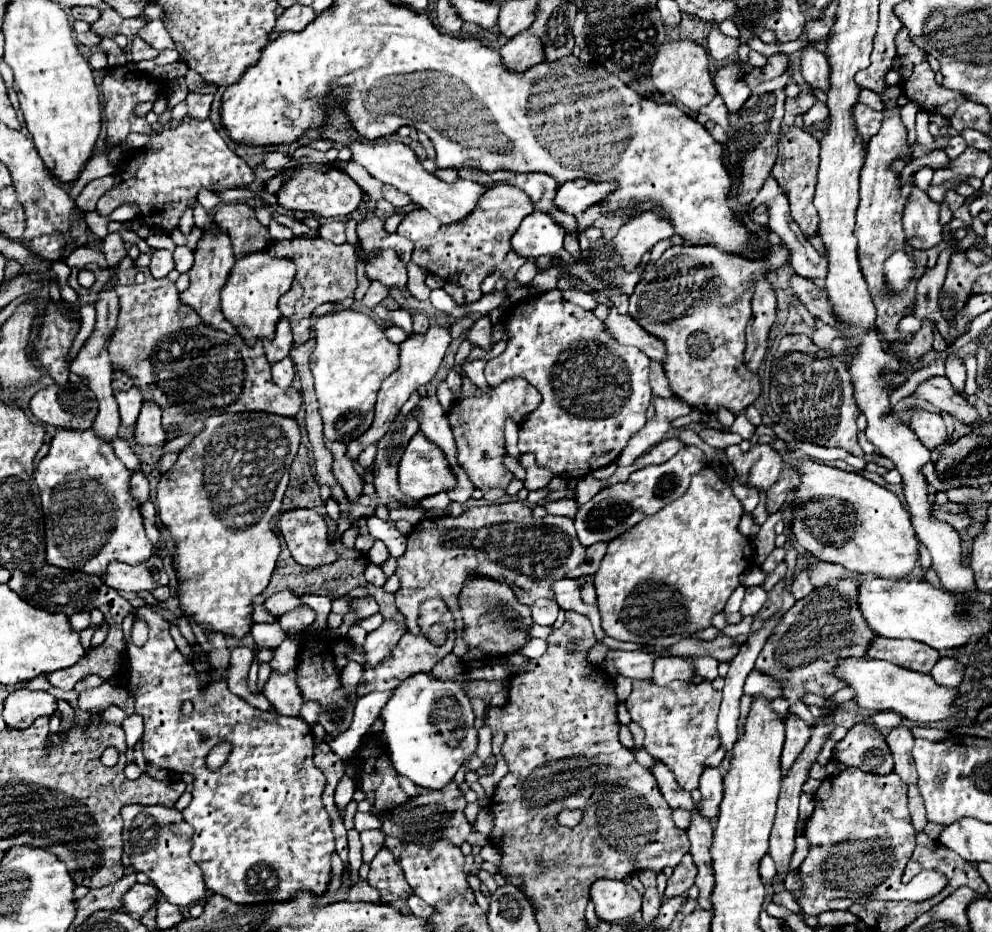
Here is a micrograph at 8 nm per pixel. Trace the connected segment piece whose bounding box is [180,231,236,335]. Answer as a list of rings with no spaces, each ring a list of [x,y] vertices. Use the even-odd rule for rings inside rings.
[[[204,231],[202,239],[198,243],[198,249],[194,251],[194,265],[188,273],[190,287],[184,293],[180,293],[180,303],[194,309],[204,325],[218,329],[218,331],[226,331],[228,335],[236,335],[236,329],[232,327],[232,323],[228,323],[224,319],[224,315],[220,311],[220,291],[228,283],[232,265],[234,265],[234,259],[232,259],[232,247],[228,247],[228,239],[224,239],[224,235],[220,235],[220,231],[216,235]]]

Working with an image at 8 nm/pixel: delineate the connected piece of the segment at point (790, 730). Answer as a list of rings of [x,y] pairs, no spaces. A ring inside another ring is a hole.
[[[788,715],[786,719],[786,743],[784,743],[784,751],[782,751],[782,773],[786,773],[792,763],[798,759],[798,755],[802,753],[802,749],[806,747],[808,739],[810,739],[810,725],[804,723],[802,719],[798,719],[796,715]]]

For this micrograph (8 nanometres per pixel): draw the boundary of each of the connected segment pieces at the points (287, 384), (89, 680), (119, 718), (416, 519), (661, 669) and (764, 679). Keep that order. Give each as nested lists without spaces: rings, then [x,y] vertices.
[[[286,357],[286,359],[282,359],[282,361],[278,361],[278,363],[272,365],[274,383],[278,387],[282,387],[282,389],[290,389],[292,387],[294,375],[296,375],[296,371],[294,371],[294,365],[292,365],[292,359],[290,357]]]
[[[88,675],[88,677],[84,677],[82,681],[78,681],[74,689],[80,693],[80,691],[84,691],[84,689],[98,687],[98,685],[102,685],[102,683],[104,683],[104,679],[102,679],[102,677],[98,677],[98,675]]]
[[[110,705],[110,707],[104,709],[104,713],[102,713],[100,719],[102,719],[104,723],[110,723],[110,725],[122,725],[122,721],[126,719],[126,713],[124,713],[120,707]]]
[[[402,508],[402,509],[391,509],[390,510],[390,520],[392,522],[397,522],[399,520],[405,520],[413,525],[418,524],[424,515],[419,509],[412,509],[412,508]]]
[[[674,655],[658,657],[656,663],[654,663],[652,681],[660,683],[660,685],[668,685],[674,679],[692,681],[696,677],[694,671],[696,671],[694,669],[694,659],[684,659],[684,657],[674,657]]]
[[[754,669],[748,675],[746,683],[744,683],[744,691],[750,697],[762,695],[762,697],[768,697],[768,699],[778,699],[778,697],[782,697],[782,689],[780,687],[782,687],[782,683],[778,679],[770,677],[770,675],[766,675],[766,673],[758,671],[758,669]]]

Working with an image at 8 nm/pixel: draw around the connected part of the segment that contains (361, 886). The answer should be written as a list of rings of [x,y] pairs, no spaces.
[[[358,881],[348,895],[348,901],[374,901],[380,903],[380,895],[376,895],[374,887],[368,887],[366,881]]]

